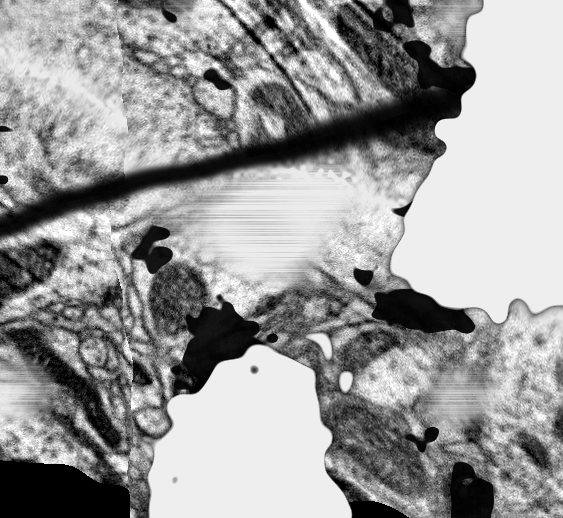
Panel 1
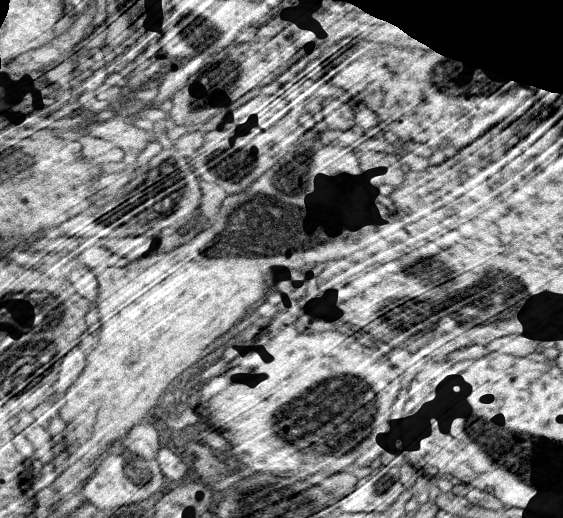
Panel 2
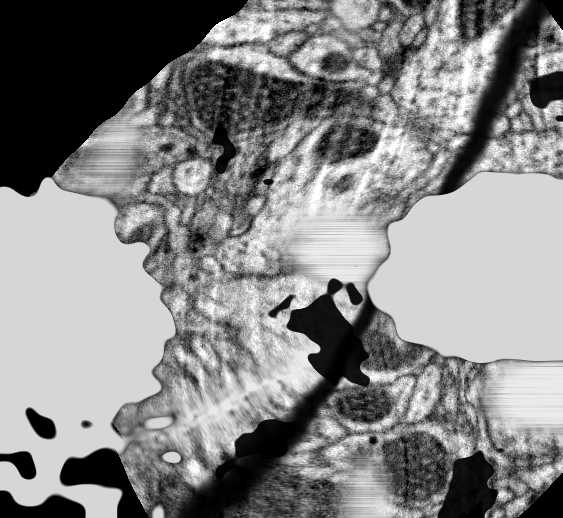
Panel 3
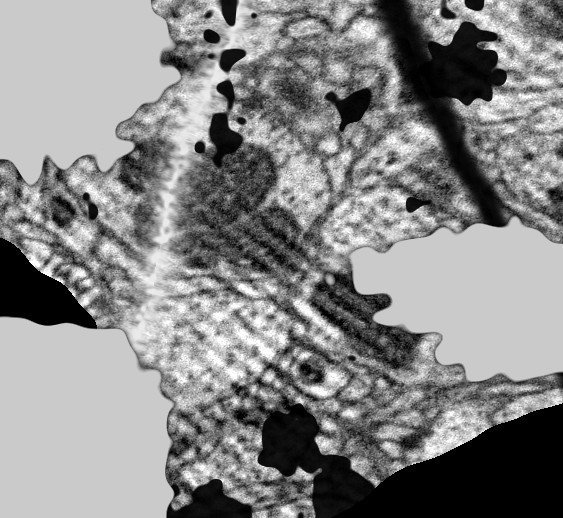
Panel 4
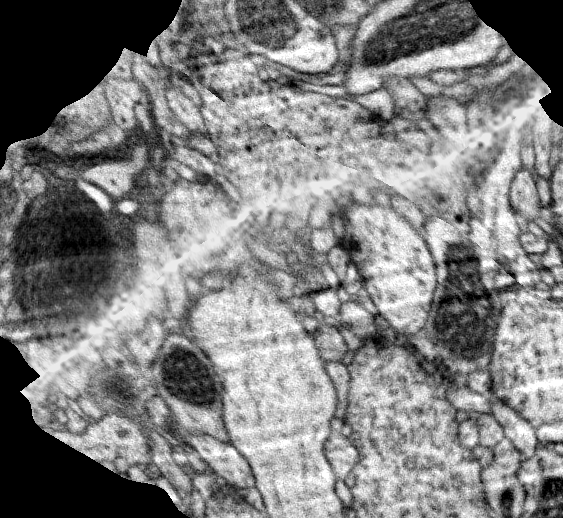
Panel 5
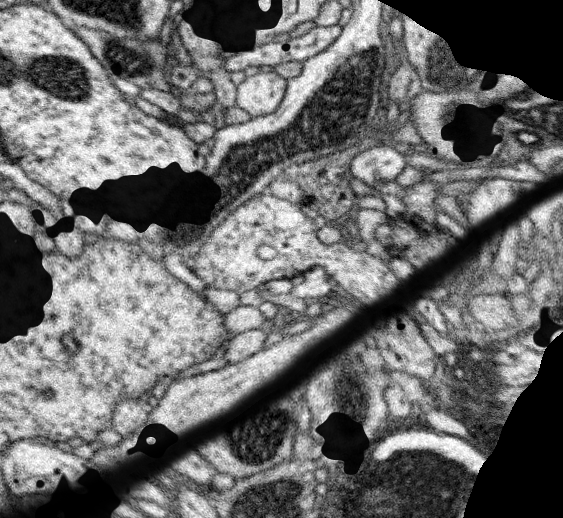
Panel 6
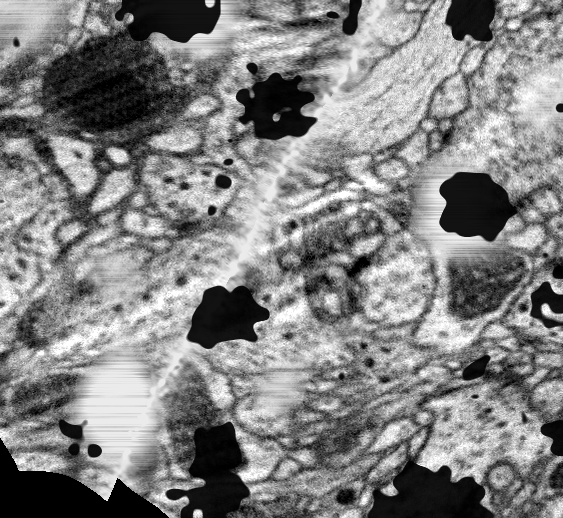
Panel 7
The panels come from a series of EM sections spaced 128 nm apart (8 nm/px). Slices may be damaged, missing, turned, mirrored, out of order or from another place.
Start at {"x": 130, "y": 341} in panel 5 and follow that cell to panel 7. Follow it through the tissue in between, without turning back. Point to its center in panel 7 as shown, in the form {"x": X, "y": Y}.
{"x": 267, "y": 39}

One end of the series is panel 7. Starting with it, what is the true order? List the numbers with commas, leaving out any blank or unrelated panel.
7, 5, 6, 3, 1, 2, 4

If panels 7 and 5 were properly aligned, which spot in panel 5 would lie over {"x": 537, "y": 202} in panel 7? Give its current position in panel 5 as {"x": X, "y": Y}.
{"x": 456, "y": 437}

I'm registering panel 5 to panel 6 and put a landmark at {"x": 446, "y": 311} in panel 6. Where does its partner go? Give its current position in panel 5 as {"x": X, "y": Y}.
{"x": 196, "y": 137}

